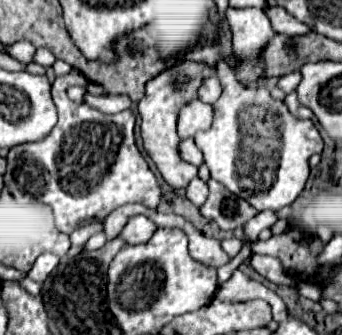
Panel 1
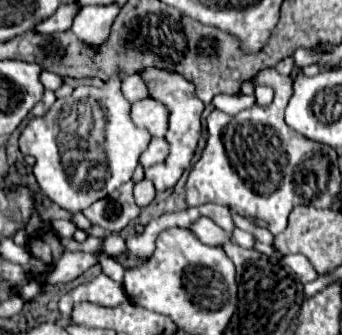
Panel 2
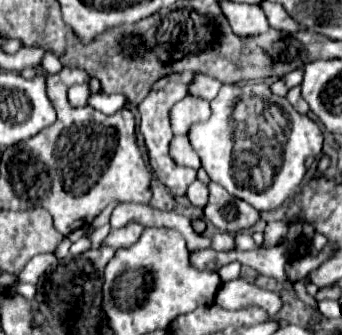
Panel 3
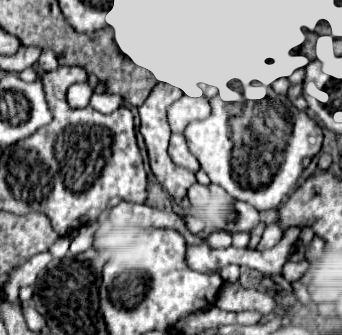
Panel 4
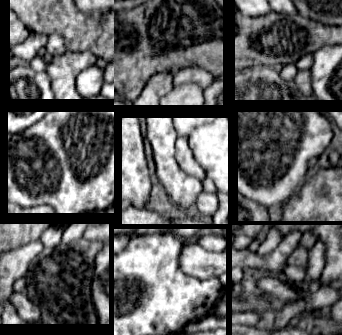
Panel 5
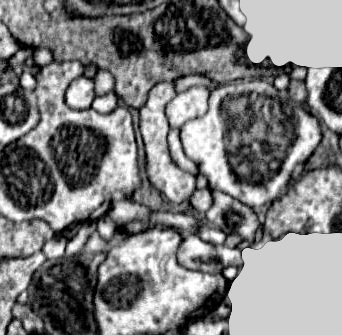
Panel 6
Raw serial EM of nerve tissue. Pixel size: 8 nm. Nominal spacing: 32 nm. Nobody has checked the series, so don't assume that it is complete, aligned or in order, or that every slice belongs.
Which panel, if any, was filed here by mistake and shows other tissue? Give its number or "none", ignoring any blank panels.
none

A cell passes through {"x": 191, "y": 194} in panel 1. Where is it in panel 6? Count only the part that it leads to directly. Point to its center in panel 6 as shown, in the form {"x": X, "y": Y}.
{"x": 202, "y": 201}

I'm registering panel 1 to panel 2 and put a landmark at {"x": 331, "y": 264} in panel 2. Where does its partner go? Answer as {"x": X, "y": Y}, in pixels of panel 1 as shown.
{"x": 10, "y": 264}

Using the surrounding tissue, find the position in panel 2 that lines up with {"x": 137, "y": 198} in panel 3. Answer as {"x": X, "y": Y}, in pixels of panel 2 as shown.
{"x": 204, "y": 198}

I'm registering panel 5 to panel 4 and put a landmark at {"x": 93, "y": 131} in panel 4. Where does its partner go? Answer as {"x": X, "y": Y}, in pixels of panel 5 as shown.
{"x": 100, "y": 120}

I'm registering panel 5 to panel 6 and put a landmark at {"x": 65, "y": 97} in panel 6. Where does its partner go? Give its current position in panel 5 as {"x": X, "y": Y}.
{"x": 75, "y": 84}

